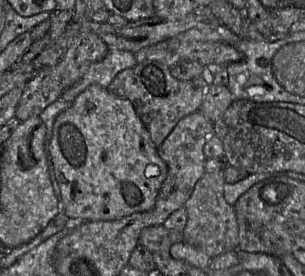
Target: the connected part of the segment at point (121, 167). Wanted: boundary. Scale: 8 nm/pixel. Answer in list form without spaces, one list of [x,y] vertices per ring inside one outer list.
[[[97,84],[87,87],[75,98],[67,110],[57,116],[48,144],[48,155],[60,187],[63,199],[63,212],[70,220],[74,221],[114,221],[134,213],[149,211],[154,207],[158,193],[167,175],[167,166],[158,155],[157,148],[153,145],[150,134],[137,115],[132,103],[126,98],[113,95],[108,89]]]

